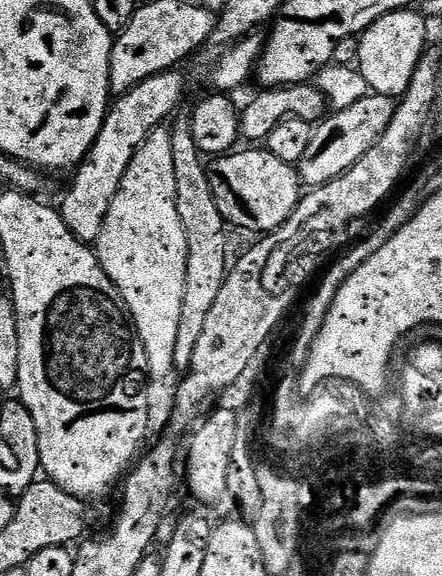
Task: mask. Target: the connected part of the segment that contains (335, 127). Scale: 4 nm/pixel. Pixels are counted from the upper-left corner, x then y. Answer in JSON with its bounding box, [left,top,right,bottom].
[297,93,396,188]

